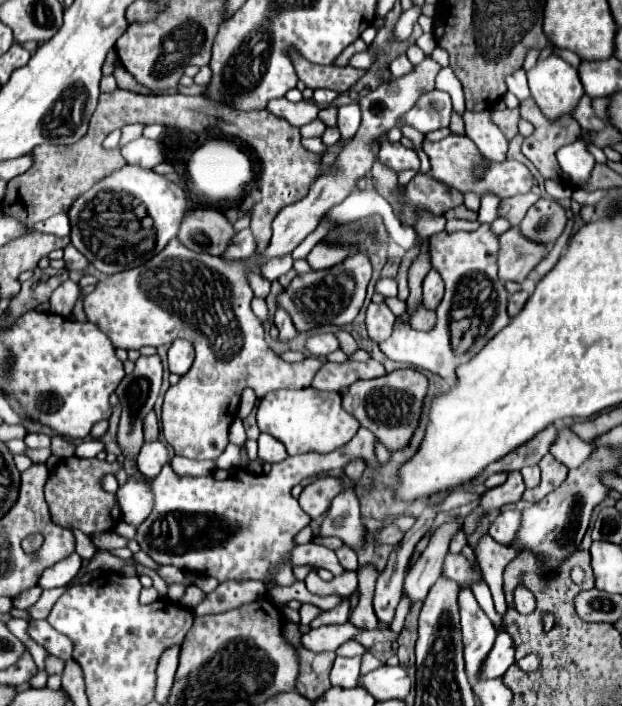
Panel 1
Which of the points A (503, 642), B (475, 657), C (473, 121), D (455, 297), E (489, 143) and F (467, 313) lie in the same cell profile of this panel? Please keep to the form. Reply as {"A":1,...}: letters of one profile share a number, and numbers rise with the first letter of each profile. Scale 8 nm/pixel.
{"A":1,"B":2,"C":3,"D":4,"E":3,"F":4}

